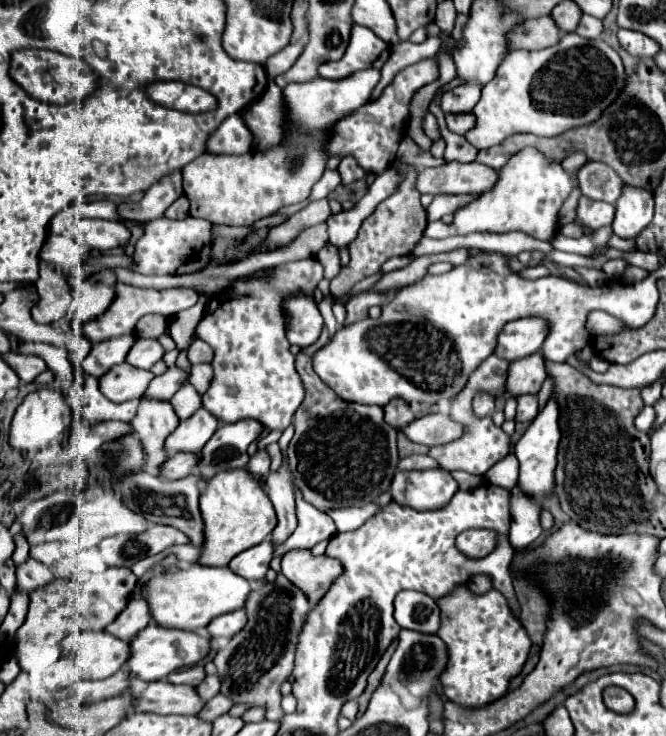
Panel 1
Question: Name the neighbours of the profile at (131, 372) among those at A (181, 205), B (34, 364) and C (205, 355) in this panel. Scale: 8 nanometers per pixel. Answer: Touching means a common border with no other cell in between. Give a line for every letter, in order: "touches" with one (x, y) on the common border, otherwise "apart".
A: apart
B: apart
C: apart

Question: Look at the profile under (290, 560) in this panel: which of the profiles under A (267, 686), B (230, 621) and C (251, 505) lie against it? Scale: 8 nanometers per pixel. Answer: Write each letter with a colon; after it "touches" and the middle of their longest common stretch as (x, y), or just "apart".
A: touches (296, 588)
B: apart
C: apart

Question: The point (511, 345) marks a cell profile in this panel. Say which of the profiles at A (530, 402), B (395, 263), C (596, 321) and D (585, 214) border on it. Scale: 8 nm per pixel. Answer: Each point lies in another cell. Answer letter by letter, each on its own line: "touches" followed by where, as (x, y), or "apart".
A: apart
B: apart
C: apart
D: apart

